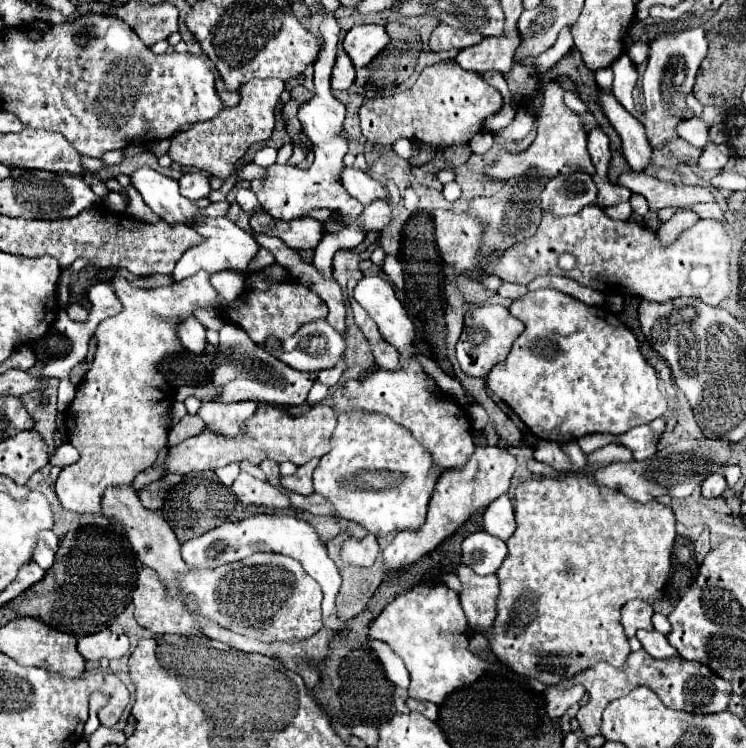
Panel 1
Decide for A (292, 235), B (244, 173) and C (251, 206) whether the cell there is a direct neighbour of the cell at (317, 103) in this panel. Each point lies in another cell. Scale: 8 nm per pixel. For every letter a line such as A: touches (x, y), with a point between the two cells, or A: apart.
A: touches (282, 219)
B: touches (258, 176)
C: touches (257, 198)

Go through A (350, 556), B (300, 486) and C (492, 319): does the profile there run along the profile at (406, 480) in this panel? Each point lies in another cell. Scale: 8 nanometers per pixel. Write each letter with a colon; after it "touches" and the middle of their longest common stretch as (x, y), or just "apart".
A: touches (374, 535)
B: touches (312, 474)
C: apart

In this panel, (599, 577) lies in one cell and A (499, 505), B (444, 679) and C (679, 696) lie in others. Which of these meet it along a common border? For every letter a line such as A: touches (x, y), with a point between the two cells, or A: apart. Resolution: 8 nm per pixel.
A: touches (515, 522)
B: touches (505, 666)
C: touches (605, 662)

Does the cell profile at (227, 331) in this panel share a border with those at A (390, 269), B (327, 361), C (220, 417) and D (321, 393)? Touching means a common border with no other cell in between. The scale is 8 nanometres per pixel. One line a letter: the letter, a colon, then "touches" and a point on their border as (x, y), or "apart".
A: apart
B: touches (302, 370)
C: touches (237, 401)
D: touches (314, 384)

